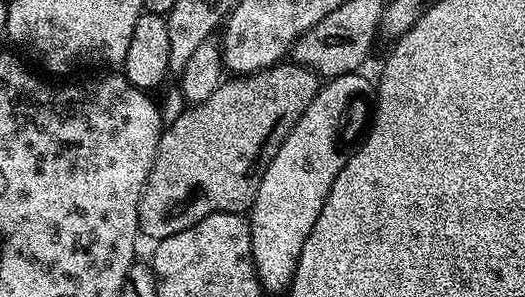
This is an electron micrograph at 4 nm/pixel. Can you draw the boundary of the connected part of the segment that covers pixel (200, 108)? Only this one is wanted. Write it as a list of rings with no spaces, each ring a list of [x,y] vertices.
[[[280,62],[271,68],[263,68],[259,72],[253,72],[250,76],[236,75],[234,78],[224,79],[219,89],[211,94],[209,98],[200,104],[190,105],[176,121],[164,127],[163,135],[159,137],[155,161],[139,203],[139,227],[141,232],[160,241],[185,230],[189,226],[193,226],[197,222],[201,222],[201,218],[205,218],[209,214],[217,214],[218,212],[246,213],[257,198],[257,190],[261,186],[269,162],[275,157],[277,150],[285,142],[285,138],[293,130],[295,123],[301,118],[301,114],[305,114],[309,102],[313,102],[313,98],[317,98],[320,87],[321,77],[315,69],[304,68],[302,64],[294,62]]]

